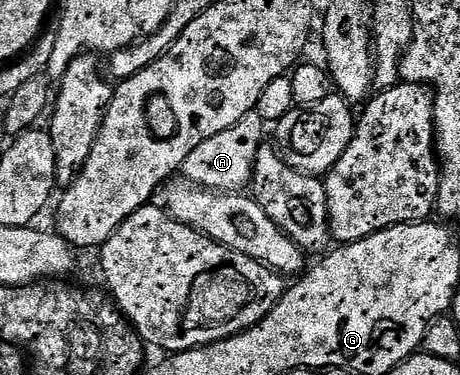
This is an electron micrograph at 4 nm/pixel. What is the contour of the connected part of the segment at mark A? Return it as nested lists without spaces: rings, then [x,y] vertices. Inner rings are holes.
[[[256,110],[248,112],[235,126],[223,130],[223,134],[215,134],[215,138],[207,138],[207,142],[199,142],[199,146],[187,154],[183,173],[193,180],[194,185],[217,192],[229,193],[244,189],[255,166],[256,152],[266,139],[265,128],[267,122]]]

